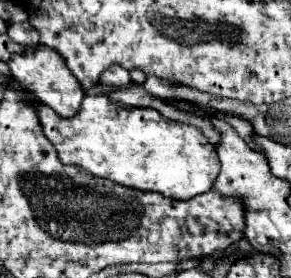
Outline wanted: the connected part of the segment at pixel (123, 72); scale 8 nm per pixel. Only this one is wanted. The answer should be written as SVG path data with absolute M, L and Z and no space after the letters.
M112 66L108 70L102 72L100 76L100 84L106 84L106 86L112 86L112 88L122 88L122 84L130 84L130 74L126 68L122 66Z

